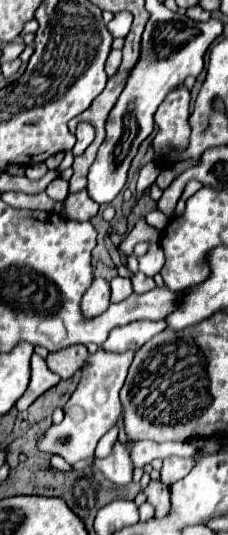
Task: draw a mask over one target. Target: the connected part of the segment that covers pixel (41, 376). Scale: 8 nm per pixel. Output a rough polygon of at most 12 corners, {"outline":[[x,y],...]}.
{"outline":[[32,354],[32,378],[16,408],[26,410],[60,382],[44,358]]}

